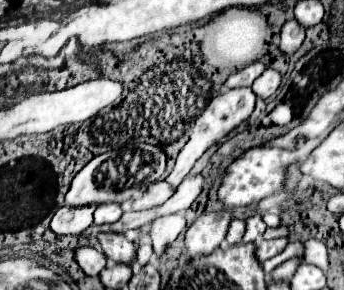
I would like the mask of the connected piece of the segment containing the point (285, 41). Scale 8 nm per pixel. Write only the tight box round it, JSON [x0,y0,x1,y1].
[279,18,305,54]

